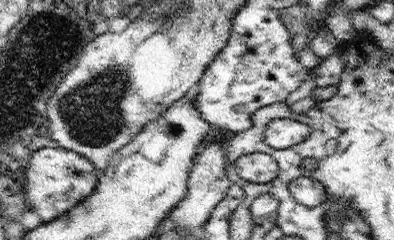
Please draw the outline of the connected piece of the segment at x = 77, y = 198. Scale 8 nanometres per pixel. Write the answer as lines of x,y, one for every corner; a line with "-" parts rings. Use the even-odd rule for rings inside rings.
55,145
53,147
43,147
38,151
33,151
32,155
28,156
29,164
26,164
26,190
24,190
24,203
32,209
42,221
49,222
68,212
76,204
88,198
94,190
98,187
100,173
94,169
94,165
88,159
82,157
76,151
64,149

